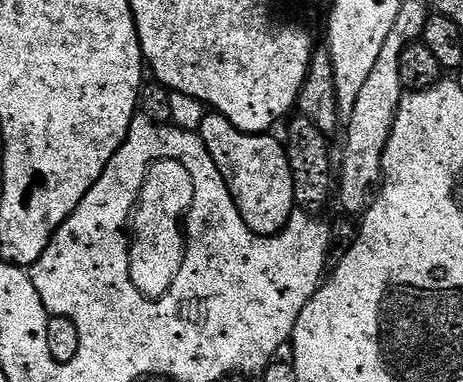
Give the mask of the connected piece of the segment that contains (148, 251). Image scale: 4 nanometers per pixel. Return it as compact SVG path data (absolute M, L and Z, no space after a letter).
M165 159L147 167L143 185L139 188L139 204L129 222L131 282L145 297L164 297L181 271L187 250L185 222L194 194L193 175L189 175L183 162Z

